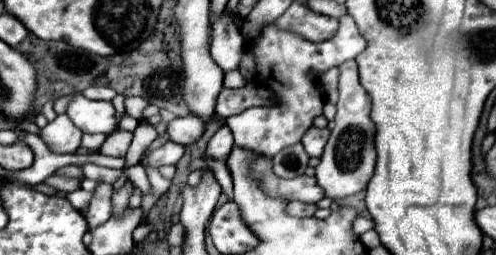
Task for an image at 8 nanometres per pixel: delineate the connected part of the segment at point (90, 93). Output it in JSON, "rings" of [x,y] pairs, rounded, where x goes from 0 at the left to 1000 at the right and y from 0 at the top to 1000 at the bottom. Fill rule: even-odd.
{"rings":[[[175,341],[167,357],[167,373],[175,388],[192,388],[192,396],[224,396],[236,365],[224,341]]]}

